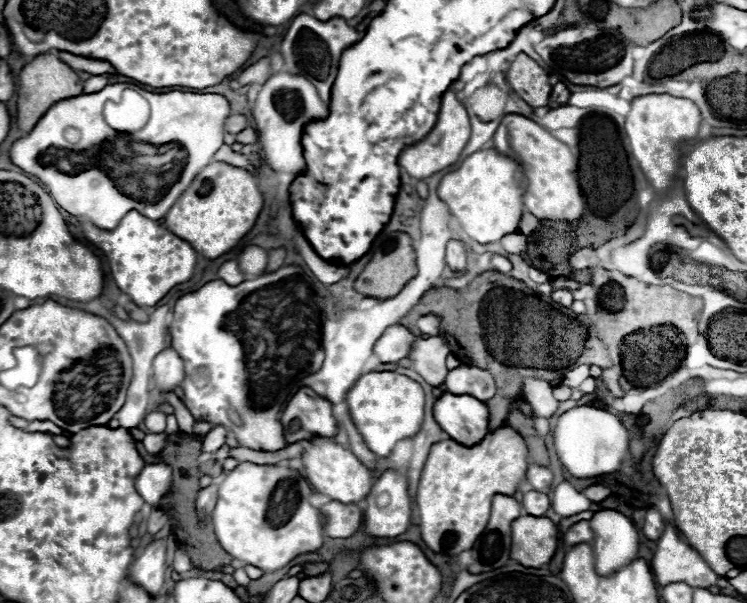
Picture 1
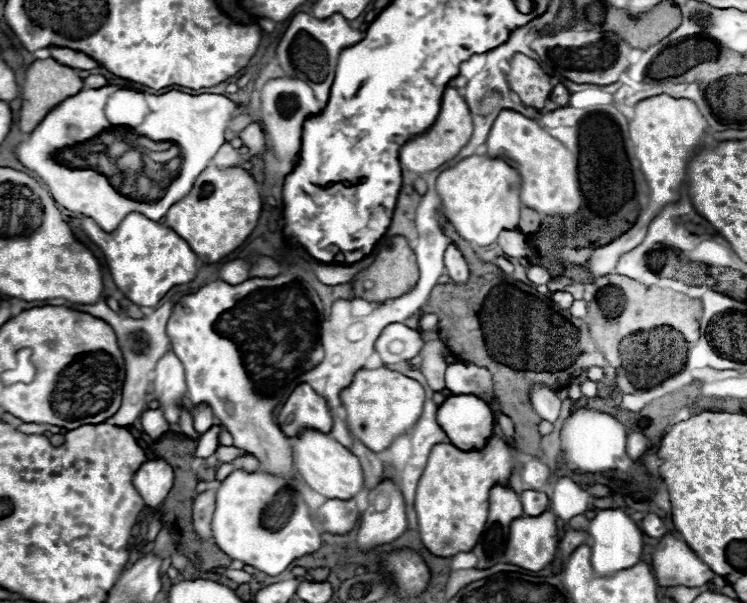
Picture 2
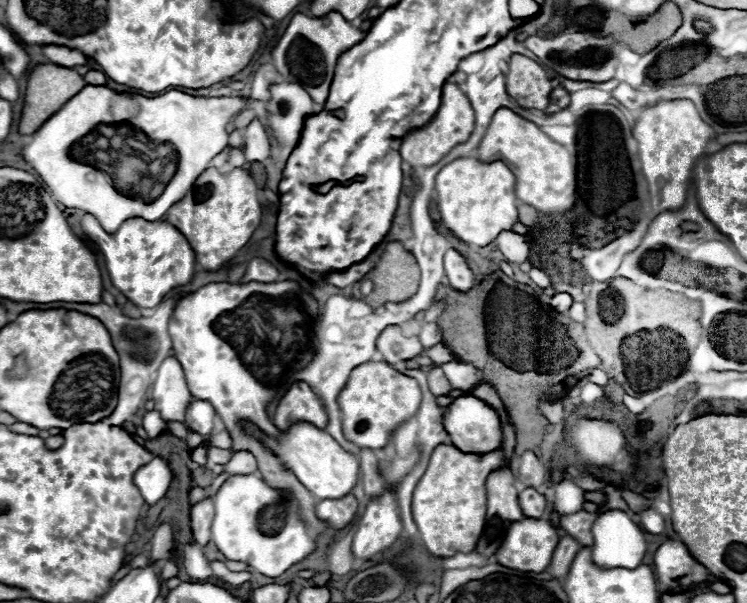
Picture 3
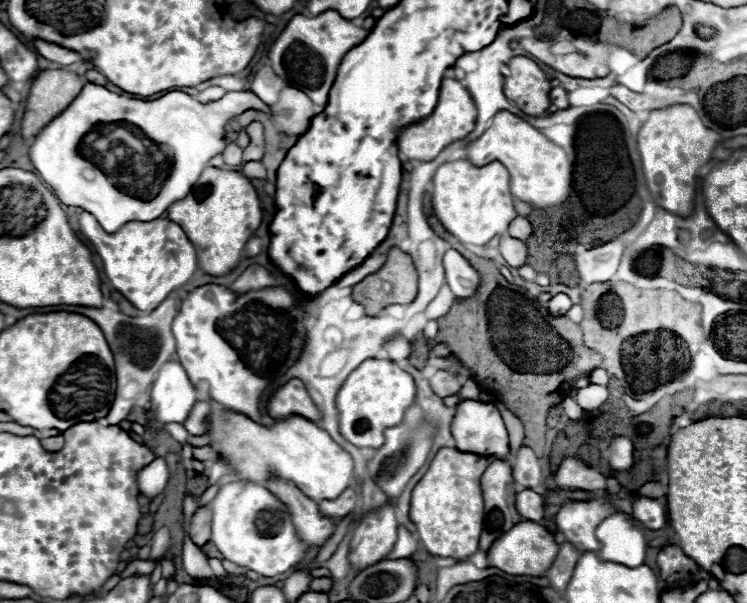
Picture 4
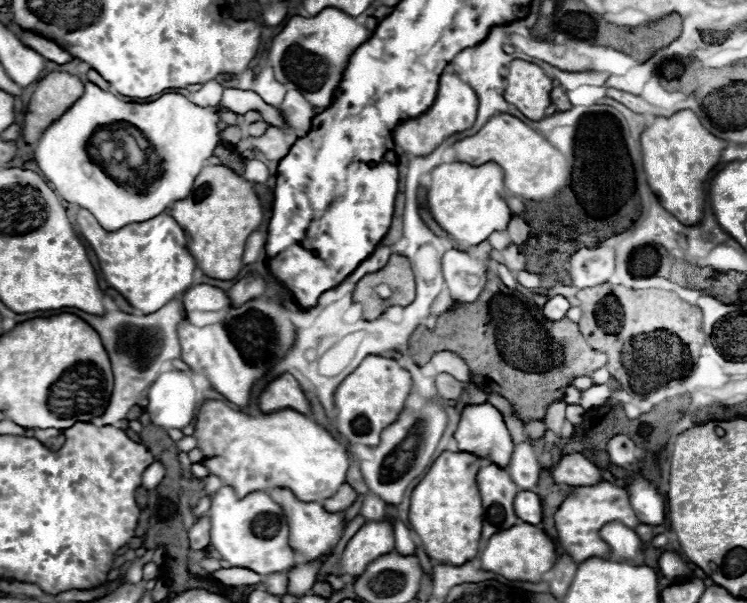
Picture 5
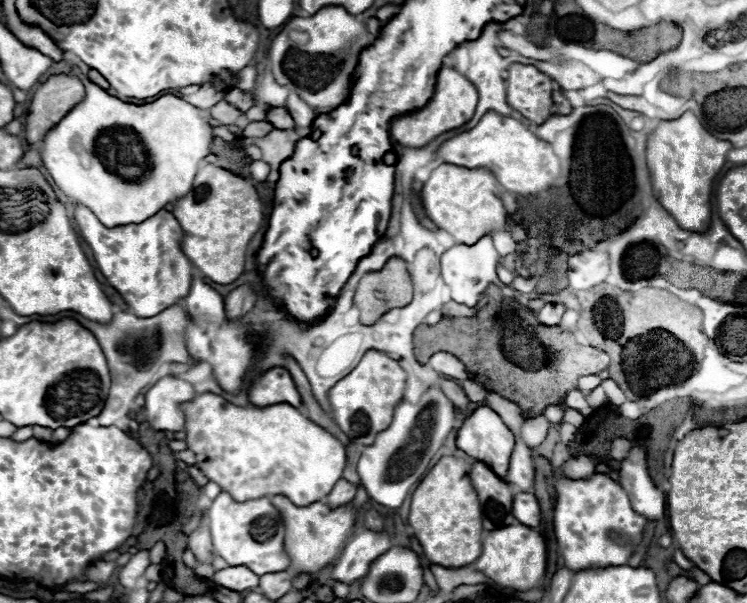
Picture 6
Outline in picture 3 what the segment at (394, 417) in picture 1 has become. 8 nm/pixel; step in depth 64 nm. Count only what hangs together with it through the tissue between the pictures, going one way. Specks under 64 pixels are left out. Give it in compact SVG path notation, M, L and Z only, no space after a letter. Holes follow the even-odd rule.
M366 362L354 368L350 380L338 394L338 406L342 412L342 432L346 440L358 448L380 450L386 446L390 432L400 428L420 406L420 386L414 378L398 372L388 362Z

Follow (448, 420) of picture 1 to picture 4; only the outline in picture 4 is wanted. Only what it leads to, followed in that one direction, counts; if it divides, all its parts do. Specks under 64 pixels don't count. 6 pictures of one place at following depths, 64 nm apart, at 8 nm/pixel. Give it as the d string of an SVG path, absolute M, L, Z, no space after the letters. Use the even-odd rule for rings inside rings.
M464 400L456 406L456 416L452 422L452 436L456 440L456 448L460 452L472 452L482 456L496 456L496 458L508 458L510 454L510 440L506 426L502 422L502 416L498 408L490 402L478 402L478 400Z

